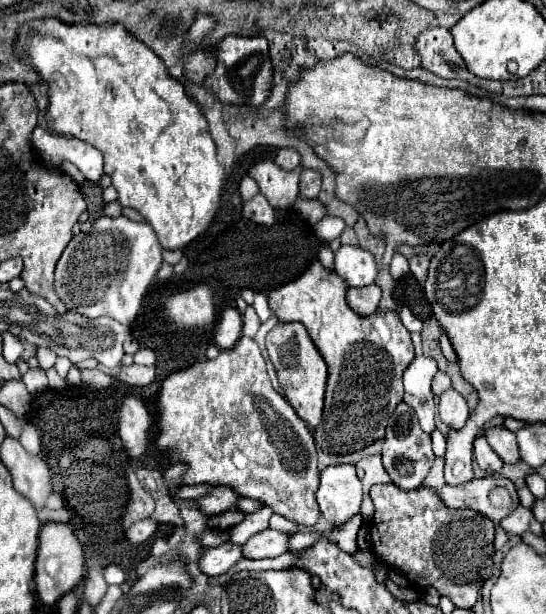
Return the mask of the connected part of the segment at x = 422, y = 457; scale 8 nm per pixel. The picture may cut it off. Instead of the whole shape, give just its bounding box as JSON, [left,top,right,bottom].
[382,403,434,491]

